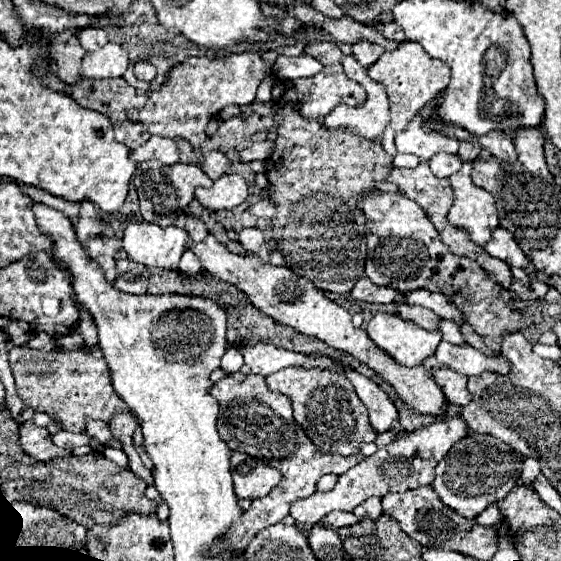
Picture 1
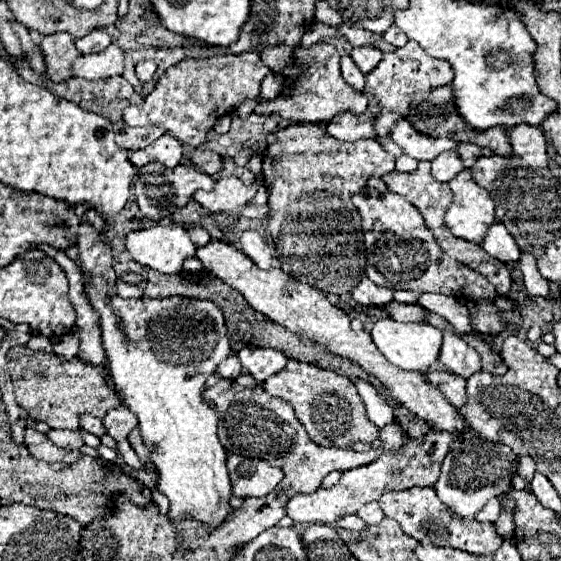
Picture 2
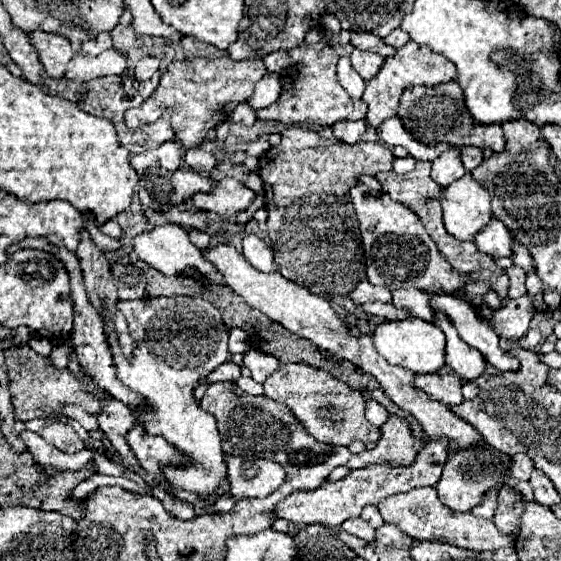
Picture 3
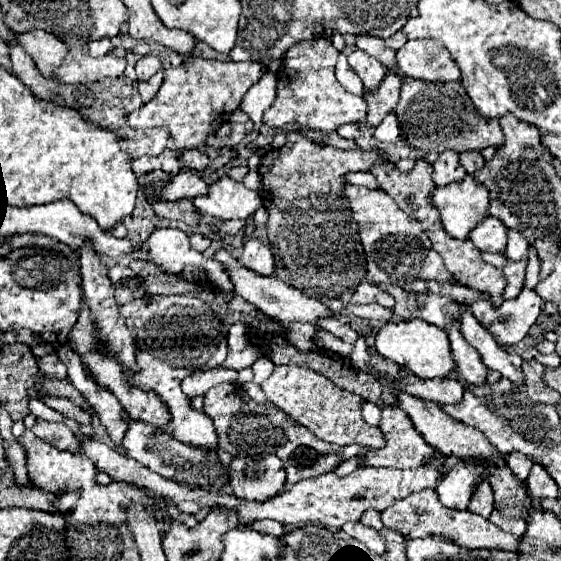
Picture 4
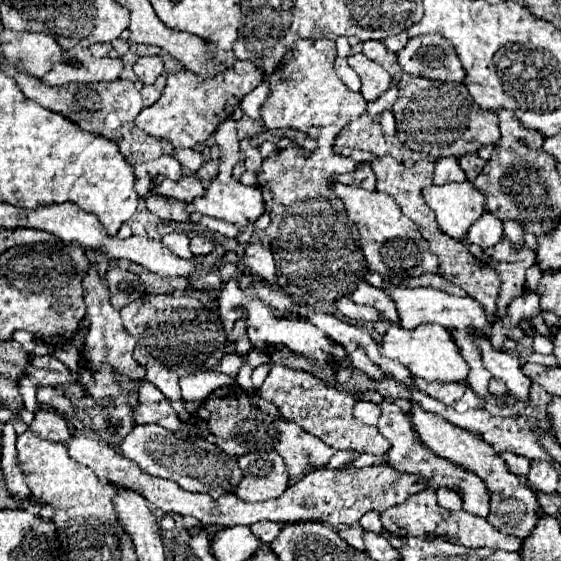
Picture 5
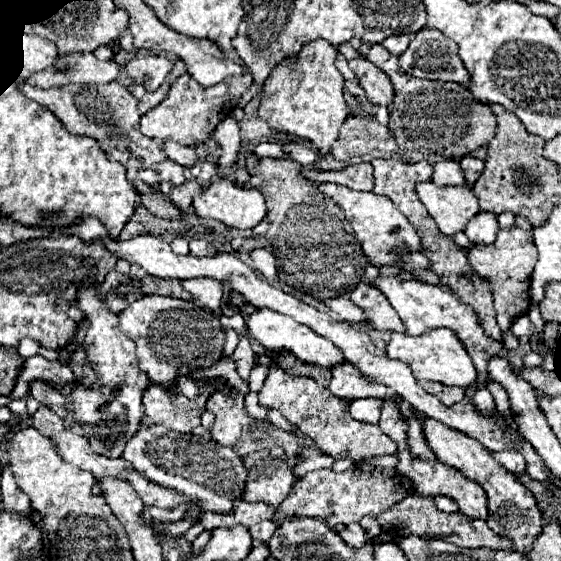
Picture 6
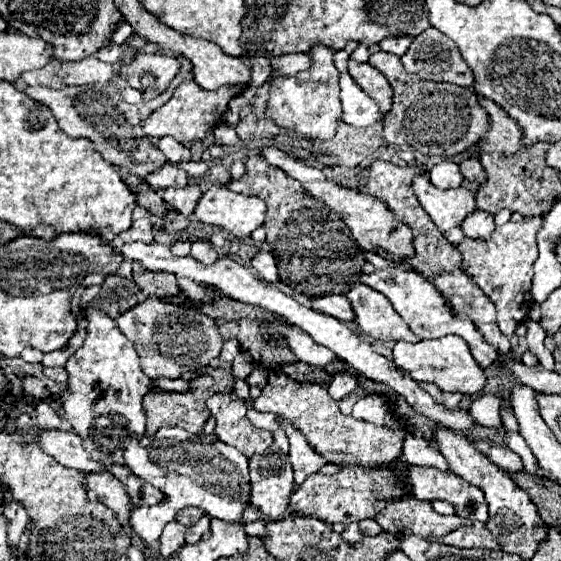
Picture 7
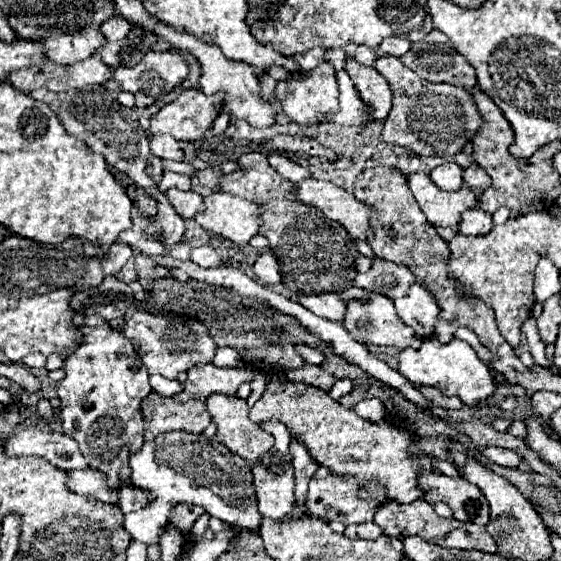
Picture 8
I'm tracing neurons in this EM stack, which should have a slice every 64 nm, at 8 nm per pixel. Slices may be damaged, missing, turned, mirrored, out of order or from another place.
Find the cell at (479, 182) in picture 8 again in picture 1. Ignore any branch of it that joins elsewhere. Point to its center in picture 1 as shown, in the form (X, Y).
(469, 151)

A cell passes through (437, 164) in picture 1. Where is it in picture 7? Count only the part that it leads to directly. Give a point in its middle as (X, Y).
(447, 175)

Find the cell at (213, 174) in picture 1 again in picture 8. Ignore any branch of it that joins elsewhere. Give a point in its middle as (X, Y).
(164, 146)

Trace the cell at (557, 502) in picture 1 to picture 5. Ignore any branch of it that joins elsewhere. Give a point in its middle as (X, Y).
(543, 479)

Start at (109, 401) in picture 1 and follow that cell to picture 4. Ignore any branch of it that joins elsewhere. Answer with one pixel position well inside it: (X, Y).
(16, 372)

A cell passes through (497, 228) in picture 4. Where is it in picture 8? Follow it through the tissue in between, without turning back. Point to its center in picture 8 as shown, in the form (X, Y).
(475, 222)

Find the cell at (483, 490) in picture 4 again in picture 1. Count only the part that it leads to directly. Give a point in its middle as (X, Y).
(491, 517)

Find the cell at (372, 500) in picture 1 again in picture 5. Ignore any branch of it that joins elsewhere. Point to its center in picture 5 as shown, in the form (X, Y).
(371, 521)

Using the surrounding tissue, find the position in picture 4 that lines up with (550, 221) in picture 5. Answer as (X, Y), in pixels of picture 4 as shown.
(550, 221)

